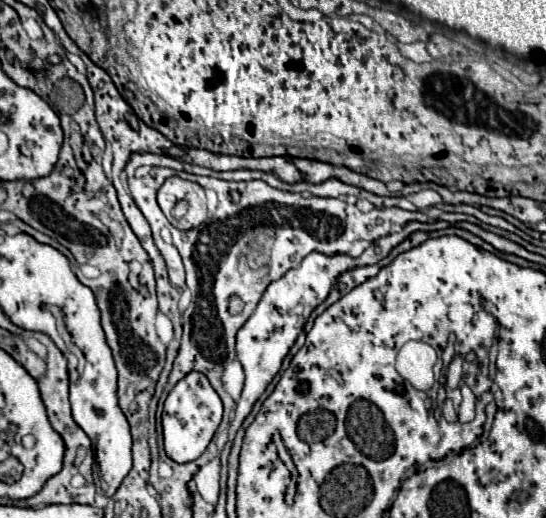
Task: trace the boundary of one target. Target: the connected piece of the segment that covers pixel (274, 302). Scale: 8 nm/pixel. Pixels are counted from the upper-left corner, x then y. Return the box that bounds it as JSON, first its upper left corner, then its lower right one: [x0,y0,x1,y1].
[235,222,443,404]

